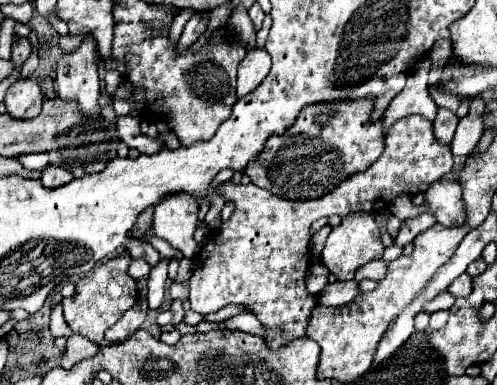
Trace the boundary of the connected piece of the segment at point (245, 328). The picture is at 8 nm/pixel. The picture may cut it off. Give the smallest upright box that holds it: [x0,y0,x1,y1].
[220,312,264,336]

